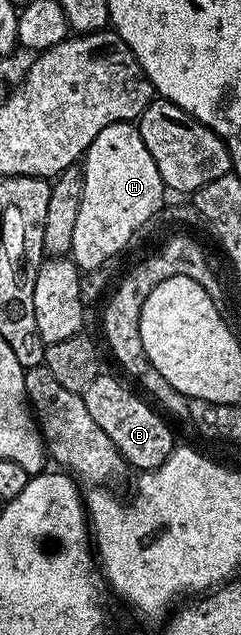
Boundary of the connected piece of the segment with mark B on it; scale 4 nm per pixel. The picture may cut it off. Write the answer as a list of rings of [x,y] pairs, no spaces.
[[[98,375],[80,395],[84,398],[84,406],[88,406],[88,414],[92,414],[92,419],[96,421],[96,426],[100,426],[100,430],[112,438],[112,446],[120,450],[131,469],[138,468],[139,473],[152,472],[173,454],[176,447],[173,430],[116,377]]]

